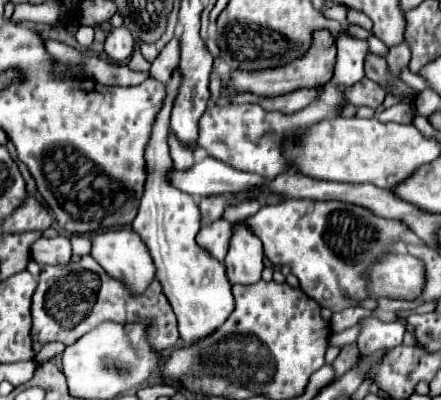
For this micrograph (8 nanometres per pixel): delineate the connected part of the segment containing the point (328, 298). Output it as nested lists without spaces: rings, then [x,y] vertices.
[[[284,199],[274,205],[262,205],[260,211],[244,219],[246,227],[262,241],[264,255],[276,267],[288,265],[300,281],[300,289],[322,307],[340,311],[346,307],[356,307],[360,299],[366,299],[366,281],[362,277],[364,269],[386,253],[388,245],[400,239],[400,233],[408,231],[404,223],[392,219],[380,219],[370,211],[340,203],[340,201],[310,201],[310,199]]]

